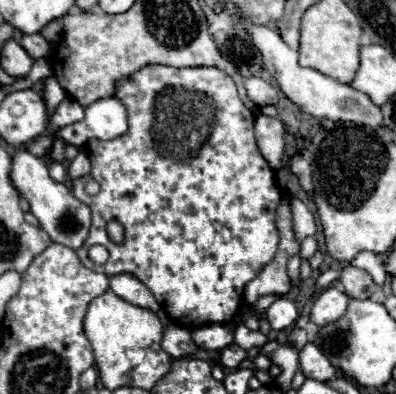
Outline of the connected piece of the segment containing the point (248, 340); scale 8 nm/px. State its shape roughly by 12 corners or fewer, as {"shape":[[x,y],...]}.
{"shape":[[238,326],[236,344],[266,344],[266,334]]}

